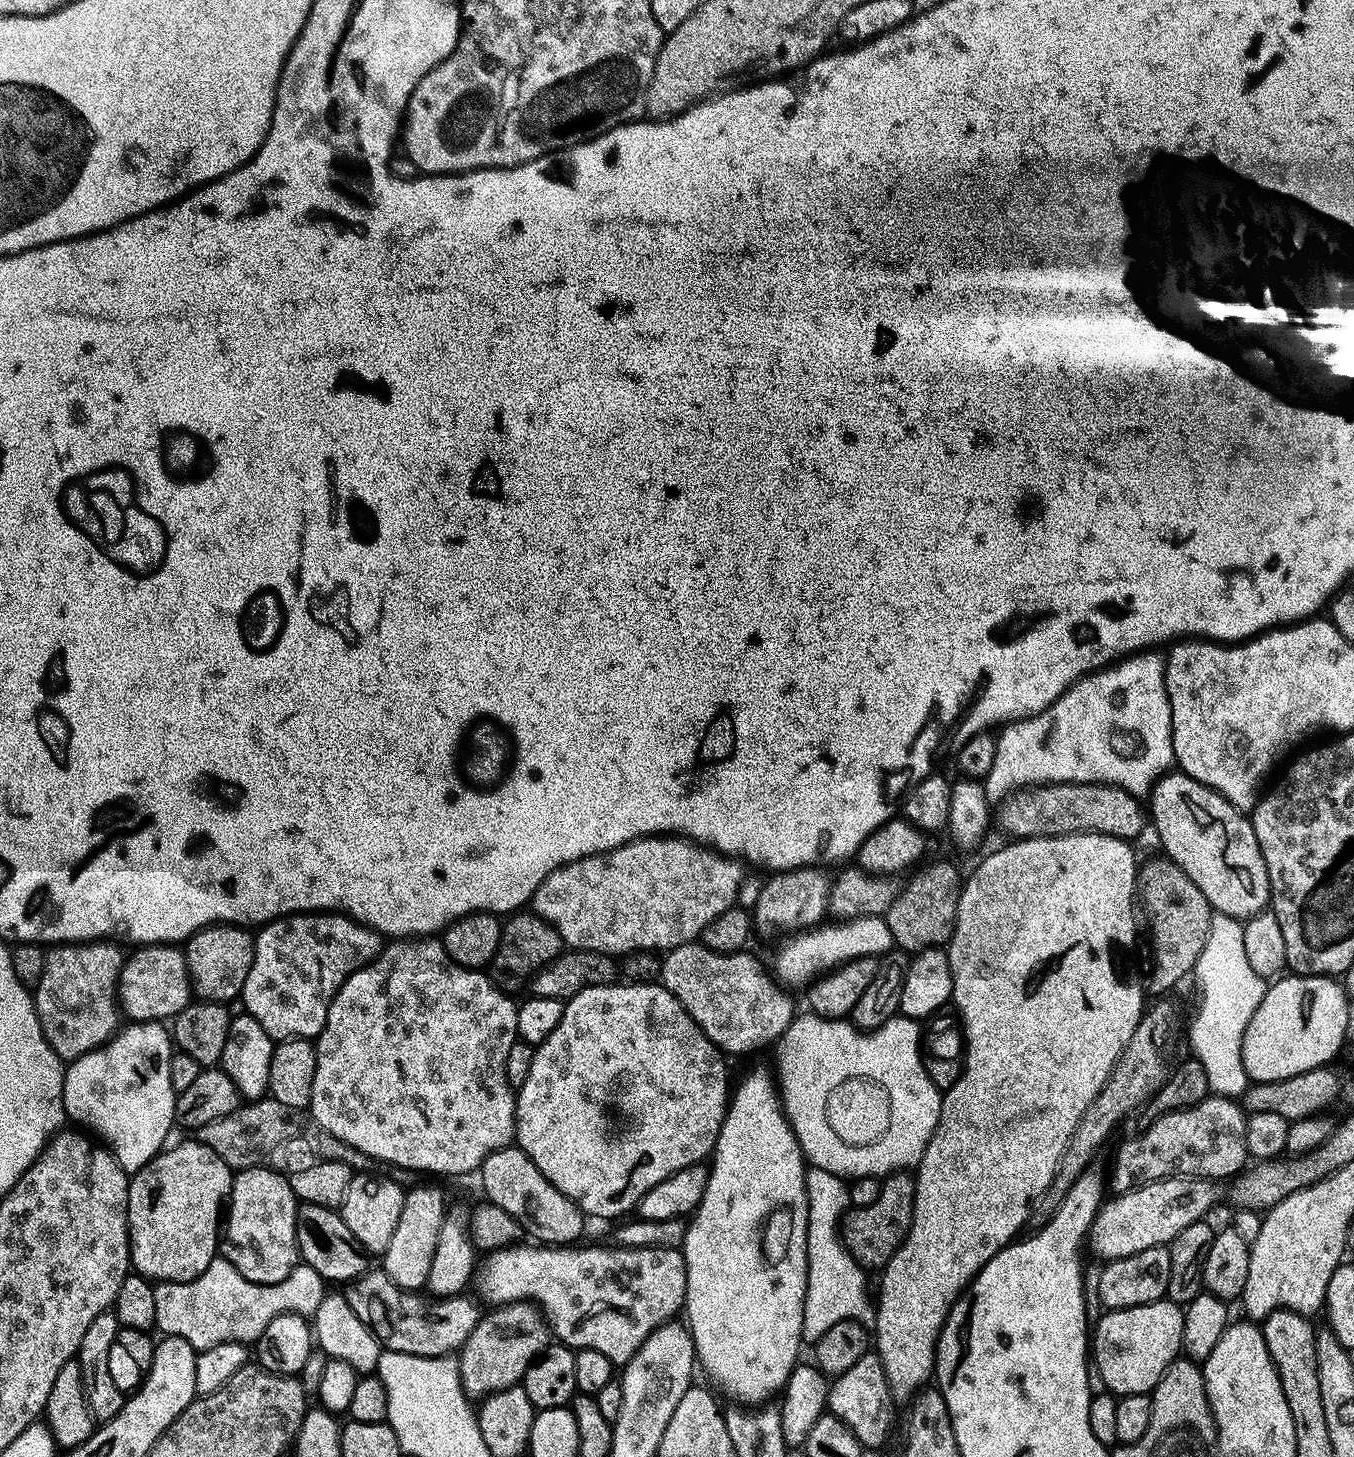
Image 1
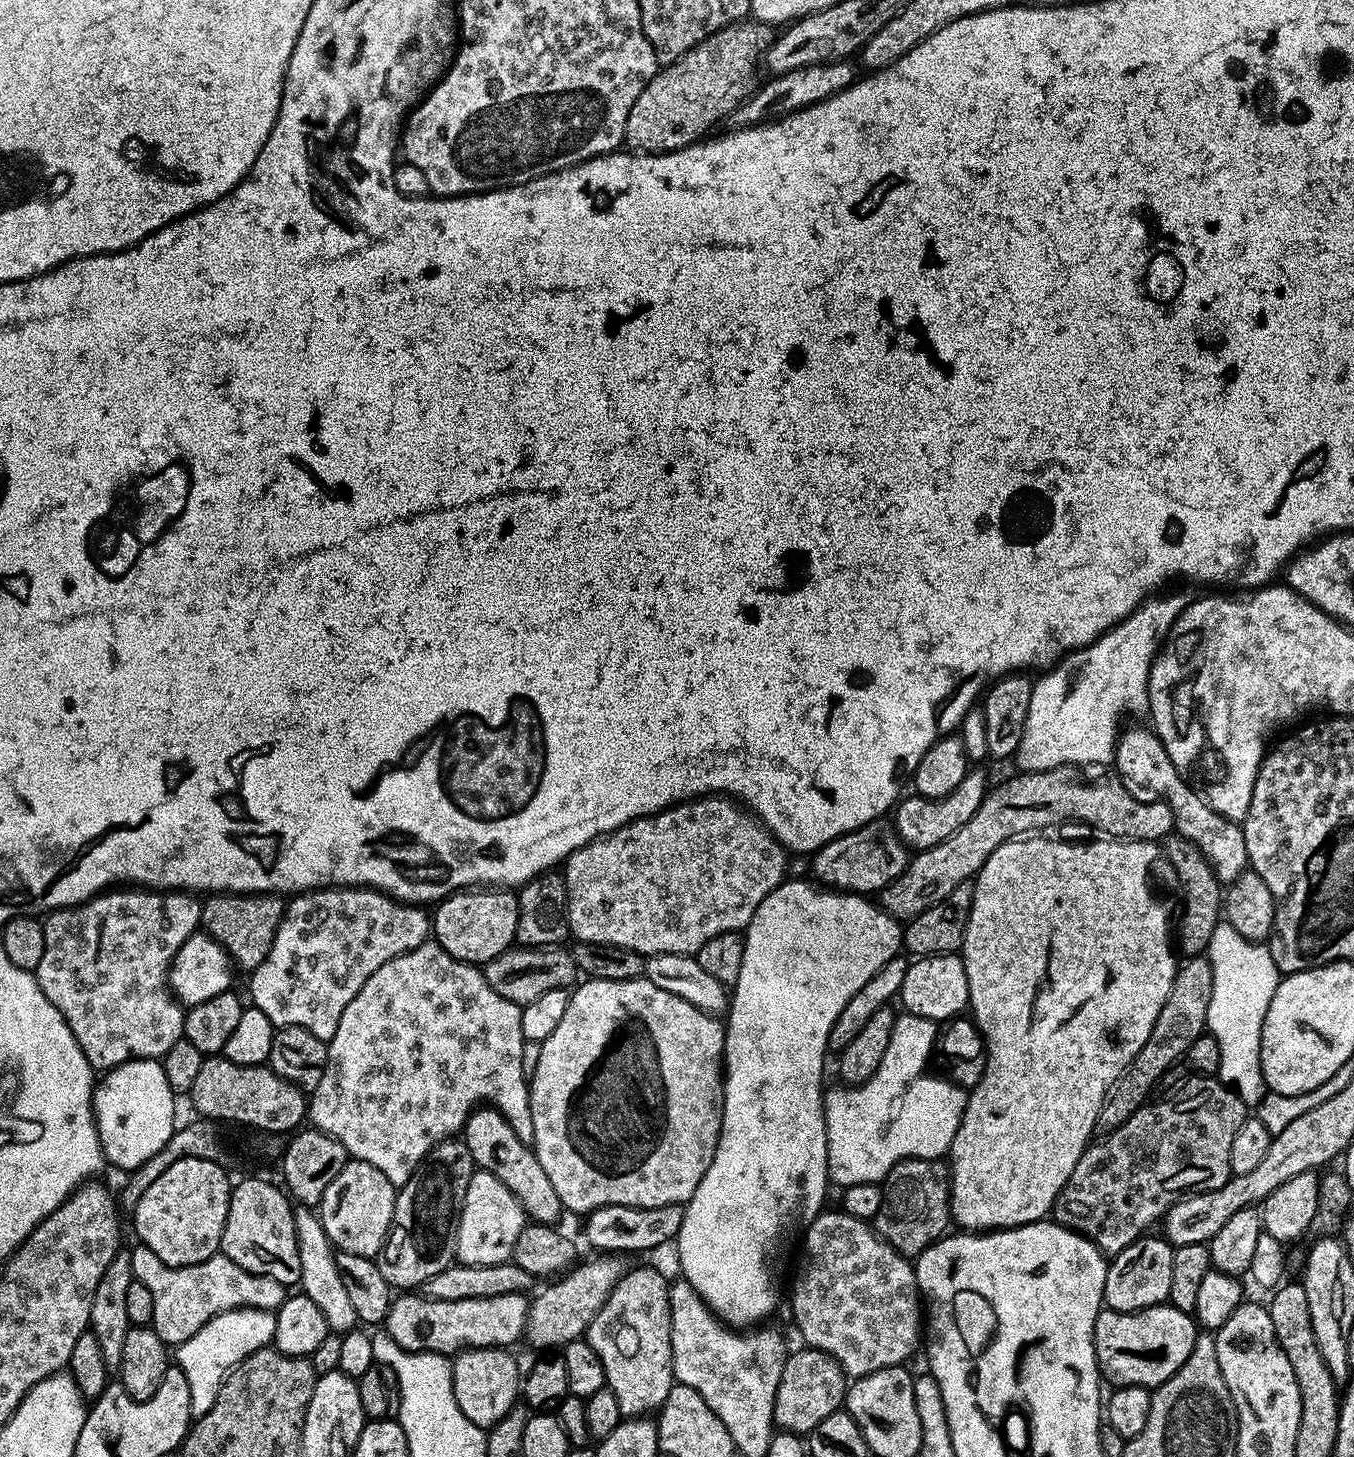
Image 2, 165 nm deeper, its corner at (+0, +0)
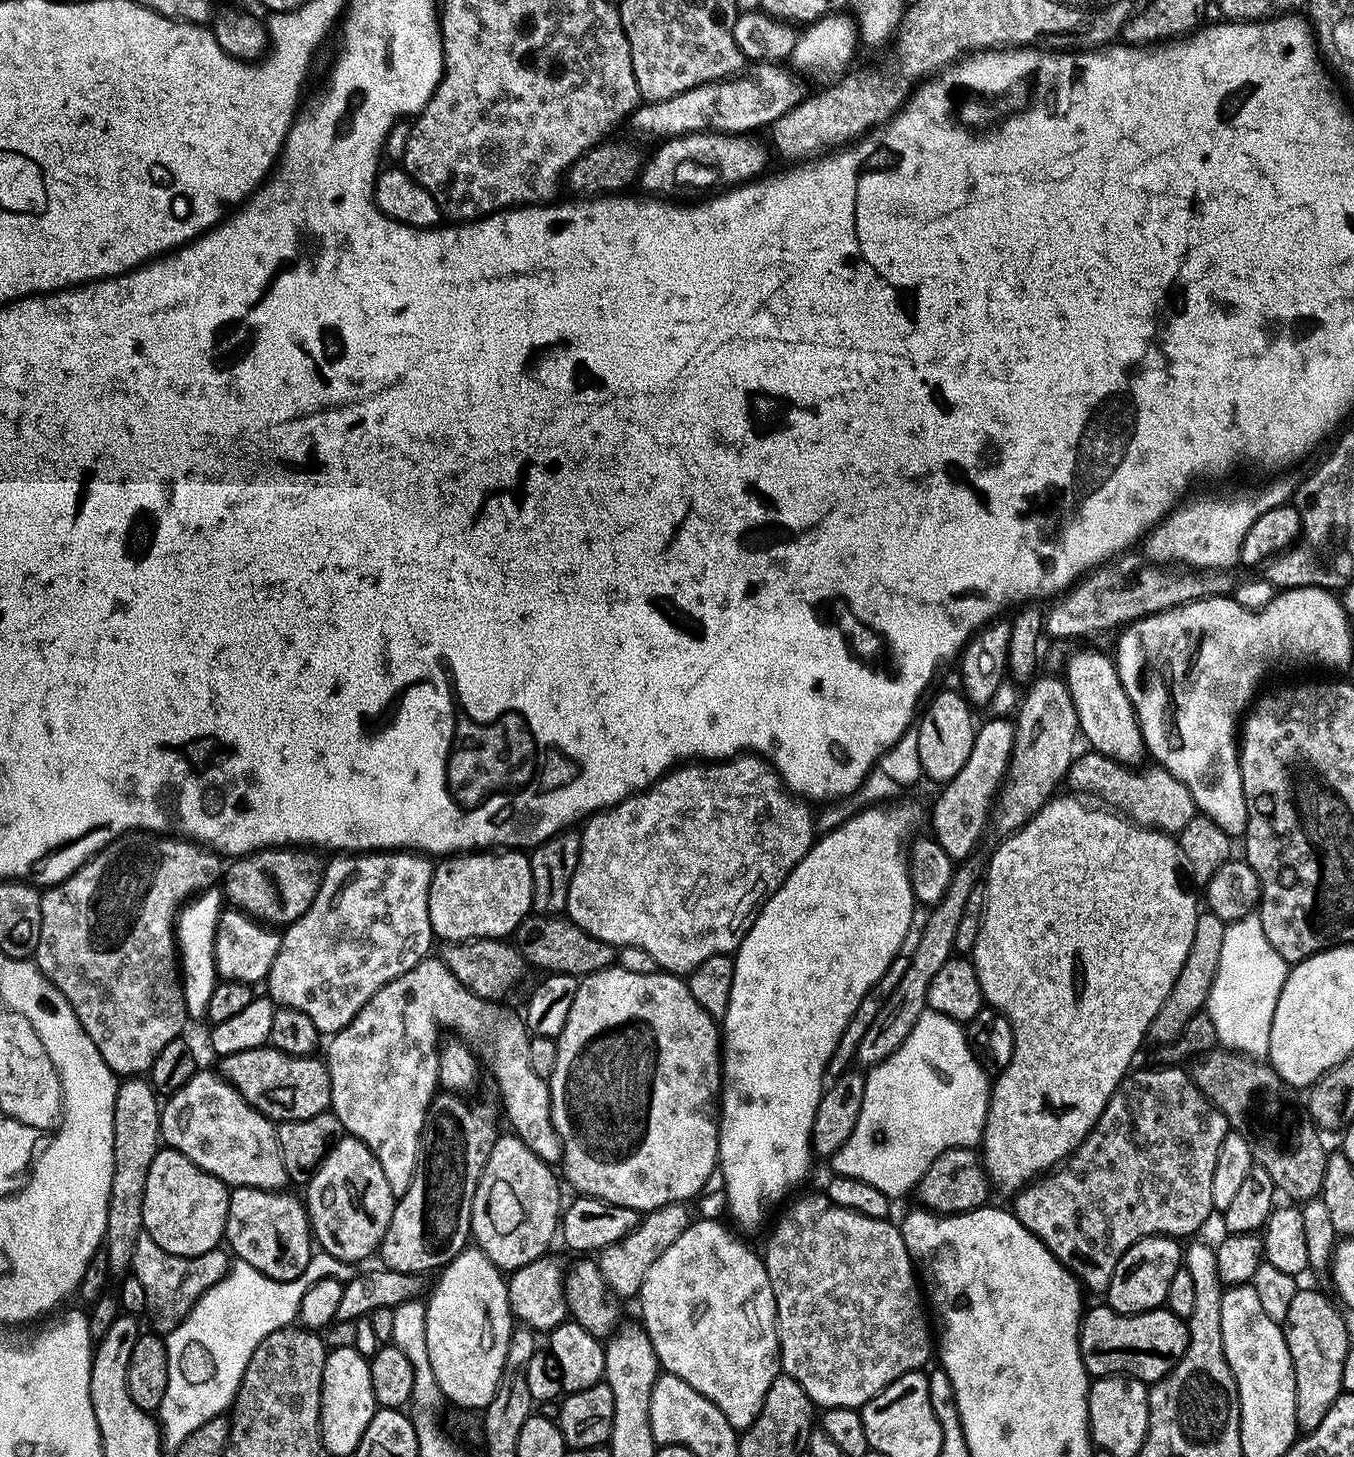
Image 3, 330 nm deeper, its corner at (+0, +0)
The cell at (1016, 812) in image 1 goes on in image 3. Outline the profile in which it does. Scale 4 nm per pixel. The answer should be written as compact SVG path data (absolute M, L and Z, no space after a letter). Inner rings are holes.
M1084 750L1084 753L1081 751L1069 766L1066 784L1073 788L1069 788L1073 793L1089 792L1092 796L1101 796L1105 805L1131 818L1141 828L1179 834L1198 814L1194 798L1190 790L1186 790L1186 786L1178 782L1178 778L1174 778L1174 774L1159 766L1151 767L1141 767L1137 770L1127 764L1119 764L1117 760L1103 756L1101 752Z

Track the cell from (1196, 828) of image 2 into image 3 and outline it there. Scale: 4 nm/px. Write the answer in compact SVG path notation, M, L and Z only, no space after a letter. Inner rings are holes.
M1084 648L1069 658L1062 676L1077 711L1079 735L1088 739L1087 747L1119 764L1139 765L1146 756L1144 738L1134 706L1118 678L1115 659L1096 648Z

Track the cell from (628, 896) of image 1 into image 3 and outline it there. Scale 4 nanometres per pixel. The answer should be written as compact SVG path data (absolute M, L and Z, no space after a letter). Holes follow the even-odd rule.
M741 754L732 757L731 760L721 760L719 762L684 762L679 766L667 772L661 780L645 788L642 792L635 792L633 796L628 796L625 800L620 800L610 808L603 809L595 814L589 815L583 821L582 831L580 832L580 857L578 858L578 870L574 870L574 878L570 878L570 898L568 899L568 907L566 909L566 916L573 921L582 930L588 932L594 938L601 939L602 942L610 943L615 946L623 946L629 944L630 946L638 946L642 950L646 950L646 954L650 954L650 958L656 963L657 969L673 974L687 974L694 971L702 962L706 962L706 958L711 956L726 956L735 953L739 948L740 943L744 940L744 935L750 930L750 926L756 920L756 913L759 912L761 904L764 903L768 897L772 896L782 886L784 879L794 870L794 866L798 862L802 862L802 858L812 848L814 843L814 835L812 832L814 812L808 808L809 805L803 799L794 798L793 793L785 788L783 782L780 781L778 773L772 771L772 765L762 756L755 754Z

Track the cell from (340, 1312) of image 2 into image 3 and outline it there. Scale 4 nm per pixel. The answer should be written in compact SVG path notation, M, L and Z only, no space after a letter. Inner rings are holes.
M198 1070L186 1086L163 1101L160 1110L163 1143L186 1154L186 1158L190 1158L190 1162L197 1164L203 1172L217 1176L229 1186L283 1189L289 1178L286 1166L282 1166L277 1125L254 1110L254 1106L250 1106L223 1076L212 1072Z

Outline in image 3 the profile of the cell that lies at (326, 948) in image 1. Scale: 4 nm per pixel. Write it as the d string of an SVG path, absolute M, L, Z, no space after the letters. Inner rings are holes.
M381 850L333 857L325 863L324 877L310 910L283 929L280 949L266 981L273 1004L310 1014L322 1034L340 1032L386 982L394 982L406 970L414 970L418 962L429 959L428 951L434 945L428 905L434 864L427 855L416 850Z

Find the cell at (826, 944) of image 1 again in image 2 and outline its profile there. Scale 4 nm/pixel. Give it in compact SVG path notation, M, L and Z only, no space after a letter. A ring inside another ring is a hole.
M792 878L785 879L783 884L778 885L773 892L768 893L768 897L758 906L754 918L749 922L746 929L746 935L744 936L744 953L742 954L742 970L738 974L734 987L731 989L730 1003L726 1009L726 1017L728 1016L728 1020L726 1019L726 1027L724 1030L724 1113L722 1114L722 1126L720 1127L720 1141L716 1147L714 1158L710 1162L710 1170L706 1170L702 1182L698 1182L694 1194L688 1199L687 1204L684 1205L682 1230L676 1235L674 1241L676 1256L680 1259L679 1275L688 1281L689 1286L708 1303L709 1308L711 1308L721 1320L732 1326L756 1326L761 1322L767 1321L764 1319L766 1319L776 1308L776 1263L779 1262L780 1251L784 1248L784 1228L792 1228L796 1223L800 1223L800 1226L807 1226L812 1223L812 1219L815 1216L819 1216L821 1212L825 1211L826 1204L824 1204L824 1195L827 1194L828 1188L830 1189L830 1177L828 1175L826 1118L824 1117L824 1093L826 1091L826 1083L824 1084L824 1055L829 1055L830 1052L828 1046L830 1030L834 1030L834 1022L838 1020L838 1014L842 1014L846 1002L850 1002L850 998L854 998L854 994L858 994L858 990L862 990L862 986L866 986L866 982L870 982L870 978L874 978L874 974L878 974L878 970L882 970L882 966L886 966L886 962L893 960L902 948L901 925L889 912L884 911L879 903L873 902L873 904L871 904L871 902L868 901L871 899L865 898L860 894L841 892L839 890L825 890L815 883L812 884L807 884L804 880L792 880Z

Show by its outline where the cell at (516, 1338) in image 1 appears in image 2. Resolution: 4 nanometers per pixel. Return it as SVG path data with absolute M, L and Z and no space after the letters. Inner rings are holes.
M627 1255L597 1256L600 1256L597 1260L588 1260L581 1268L573 1267L567 1274L545 1283L548 1285L536 1297L531 1297L523 1339L540 1348L536 1350L556 1350L572 1340L581 1339L587 1333L590 1322L594 1322L598 1310L602 1310L614 1286L628 1273L630 1261Z

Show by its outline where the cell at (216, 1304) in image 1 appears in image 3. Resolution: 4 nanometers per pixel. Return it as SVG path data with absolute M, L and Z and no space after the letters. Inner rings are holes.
M141 1234L134 1246L130 1272L146 1289L146 1316L152 1319L151 1327L157 1333L167 1334L188 1317L188 1311L199 1302L202 1294L206 1294L206 1290L224 1279L229 1267L230 1256L223 1247L210 1250L201 1256L175 1256L162 1250L162 1246L154 1242L154 1238Z

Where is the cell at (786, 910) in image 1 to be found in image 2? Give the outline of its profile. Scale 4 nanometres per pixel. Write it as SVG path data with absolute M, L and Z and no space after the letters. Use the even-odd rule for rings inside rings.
M881 818L858 826L811 853L812 872L821 885L832 890L853 894L876 894L885 888L902 870L906 870L910 859L908 845L900 840L891 819Z

